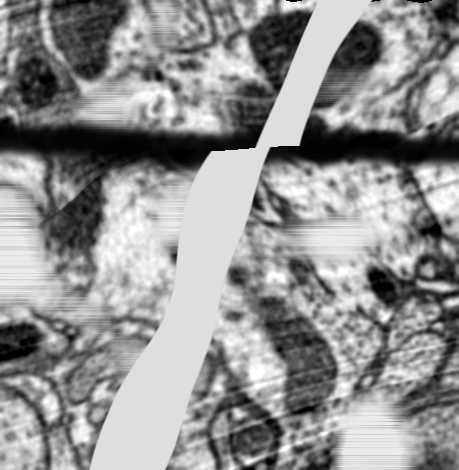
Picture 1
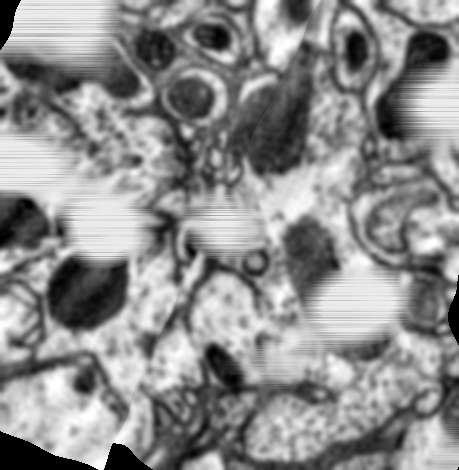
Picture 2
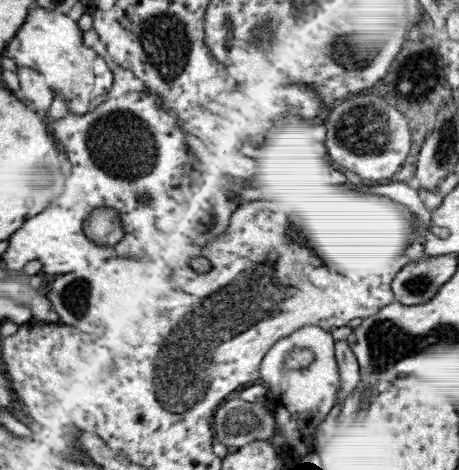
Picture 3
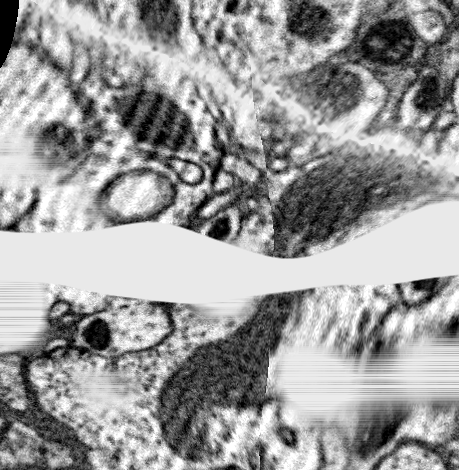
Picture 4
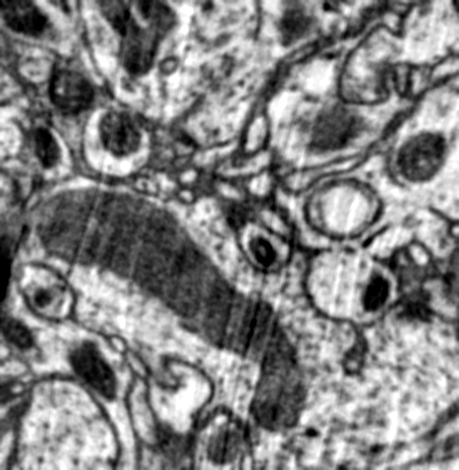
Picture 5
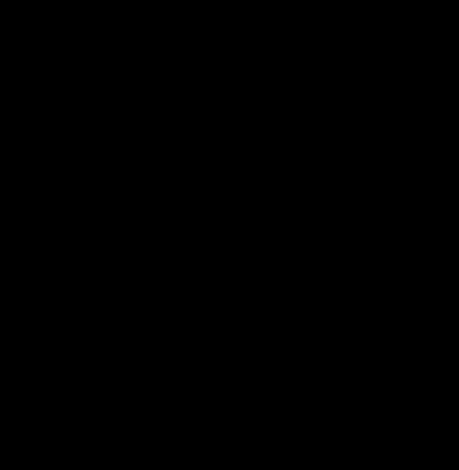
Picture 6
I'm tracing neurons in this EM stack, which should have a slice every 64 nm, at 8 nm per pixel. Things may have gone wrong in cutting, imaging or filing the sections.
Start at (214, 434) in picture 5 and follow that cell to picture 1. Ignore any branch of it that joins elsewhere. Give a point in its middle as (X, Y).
(253, 441)

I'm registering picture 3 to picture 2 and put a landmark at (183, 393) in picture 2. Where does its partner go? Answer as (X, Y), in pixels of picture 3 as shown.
(36, 258)

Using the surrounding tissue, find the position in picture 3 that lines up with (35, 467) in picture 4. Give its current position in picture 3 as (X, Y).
(10, 469)

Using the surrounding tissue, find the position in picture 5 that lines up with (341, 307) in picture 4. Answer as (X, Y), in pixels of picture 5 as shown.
(128, 315)

